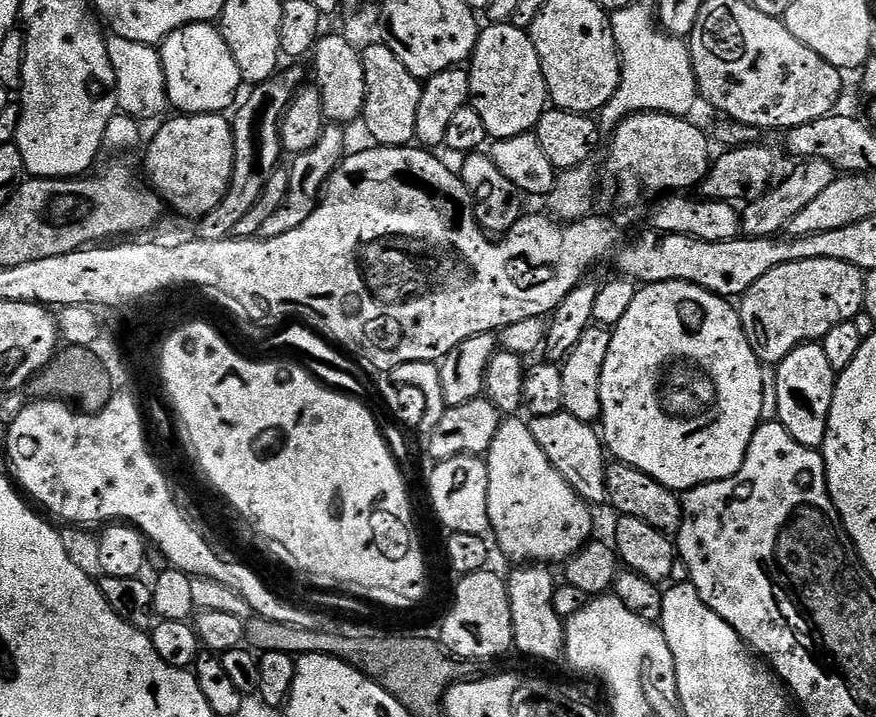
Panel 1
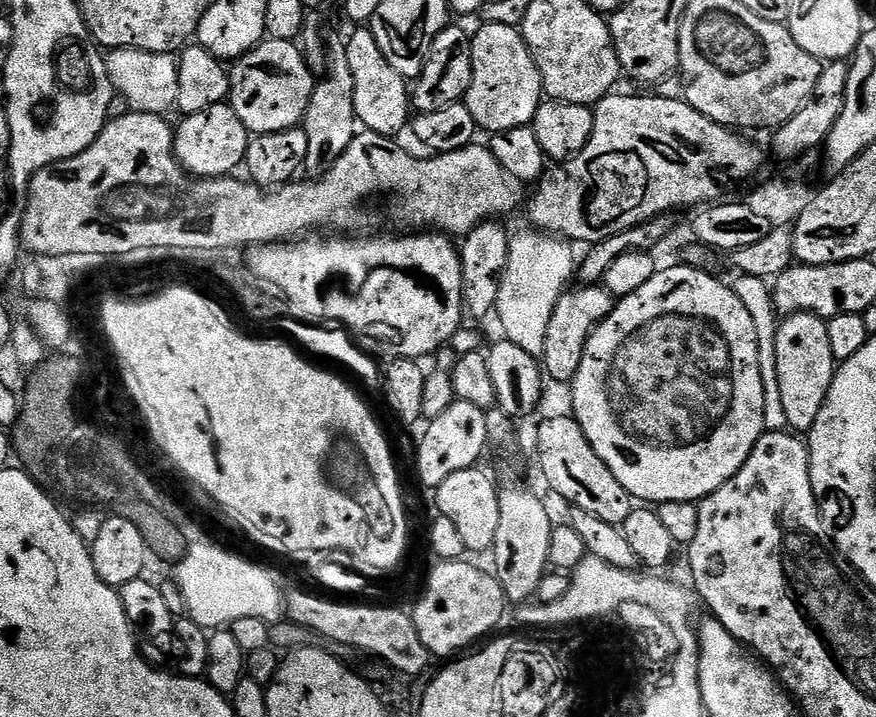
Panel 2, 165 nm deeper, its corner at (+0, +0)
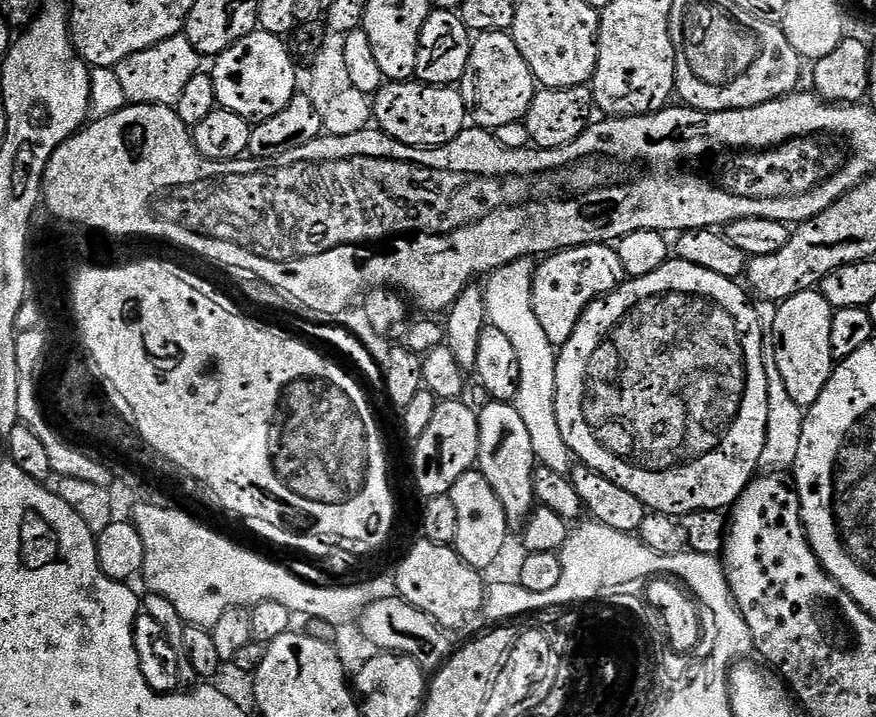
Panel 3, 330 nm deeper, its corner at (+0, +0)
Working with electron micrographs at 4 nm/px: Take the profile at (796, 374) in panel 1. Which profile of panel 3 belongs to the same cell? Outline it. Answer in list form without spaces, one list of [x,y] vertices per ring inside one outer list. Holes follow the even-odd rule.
[[[818,290],[799,292],[779,301],[778,305],[777,317],[770,333],[778,373],[782,374],[790,397],[807,410],[814,406],[814,402],[818,402],[818,394],[826,390],[826,382],[832,376],[834,361],[830,350],[830,322],[834,309]]]

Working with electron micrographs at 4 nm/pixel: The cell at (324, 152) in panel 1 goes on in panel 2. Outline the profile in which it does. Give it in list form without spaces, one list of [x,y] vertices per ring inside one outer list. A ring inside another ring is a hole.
[[[330,31],[325,33],[325,43],[328,65],[324,75],[313,85],[306,114],[300,123],[307,140],[307,152],[302,166],[309,179],[320,179],[328,173],[334,162],[345,153],[358,130],[356,107],[353,105],[354,78],[346,55],[347,43],[343,35]]]

